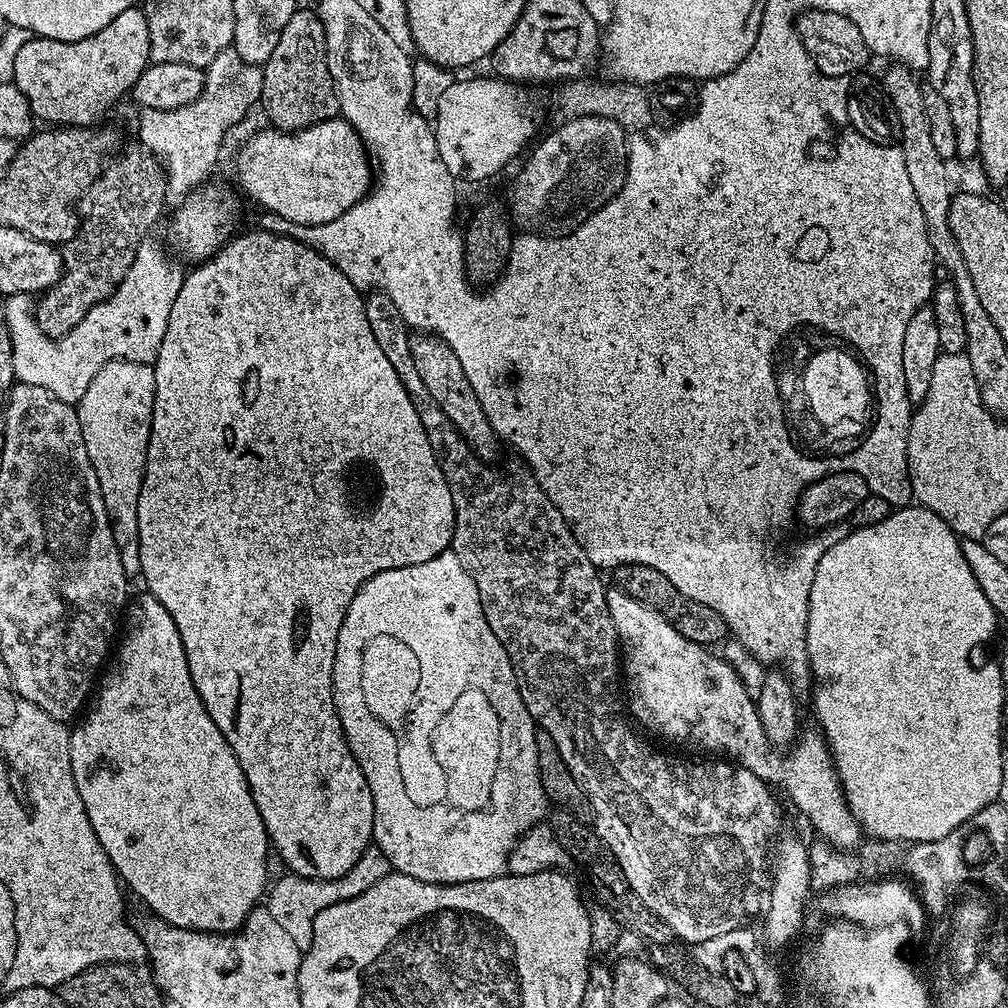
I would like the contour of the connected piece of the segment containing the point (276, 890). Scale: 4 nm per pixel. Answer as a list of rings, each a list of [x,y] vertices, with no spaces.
[[[369,846],[362,854],[362,858],[354,862],[351,870],[333,880],[315,880],[295,874],[283,874],[284,876],[278,877],[277,880],[275,877],[266,892],[266,907],[270,918],[274,918],[274,922],[278,922],[282,930],[286,930],[286,934],[290,934],[294,946],[307,950],[314,938],[314,918],[318,918],[318,914],[322,914],[326,906],[358,898],[362,890],[370,890],[374,882],[382,882],[382,878],[386,878],[391,871],[393,867],[386,854],[382,854],[380,848]]]

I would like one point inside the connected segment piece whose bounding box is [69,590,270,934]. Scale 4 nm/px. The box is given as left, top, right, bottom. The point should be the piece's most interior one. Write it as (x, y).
(169, 802)

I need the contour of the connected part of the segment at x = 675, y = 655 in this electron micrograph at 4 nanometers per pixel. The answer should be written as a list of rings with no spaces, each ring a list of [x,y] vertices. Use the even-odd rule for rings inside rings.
[[[609,587],[607,593],[610,622],[614,622],[616,638],[622,649],[622,676],[625,681],[628,679],[626,708],[630,716],[632,711],[631,719],[664,740],[689,744],[692,748],[701,748],[704,751],[701,753],[715,754],[717,757],[727,758],[731,763],[741,764],[743,768],[750,770],[750,774],[758,774],[758,778],[762,778],[765,784],[777,789],[780,787],[792,799],[793,806],[812,823],[813,830],[820,835],[817,837],[837,850],[855,849],[861,843],[862,829],[846,802],[840,775],[832,761],[832,751],[823,735],[816,730],[804,730],[799,733],[794,746],[787,751],[774,746],[766,730],[762,730],[762,722],[758,722],[755,699],[746,692],[746,686],[723,656],[711,647],[690,642],[690,638],[682,638],[676,625],[662,618],[662,614],[657,611],[650,610],[650,606],[642,606],[642,602],[630,598],[630,594],[626,594],[621,588]]]

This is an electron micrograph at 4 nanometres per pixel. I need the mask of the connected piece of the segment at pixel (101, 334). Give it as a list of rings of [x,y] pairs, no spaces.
[[[155,238],[143,240],[126,278],[122,278],[112,297],[93,306],[86,318],[82,318],[82,322],[78,322],[78,326],[65,336],[47,336],[42,331],[29,293],[7,297],[3,301],[2,319],[8,323],[12,339],[16,380],[21,384],[38,386],[54,398],[75,406],[82,394],[86,394],[94,374],[98,374],[106,362],[125,359],[155,365],[158,350],[162,350],[166,322],[170,322],[174,298],[178,298],[178,290],[182,290],[186,275],[185,269],[180,269],[168,257],[169,249],[165,248]]]

